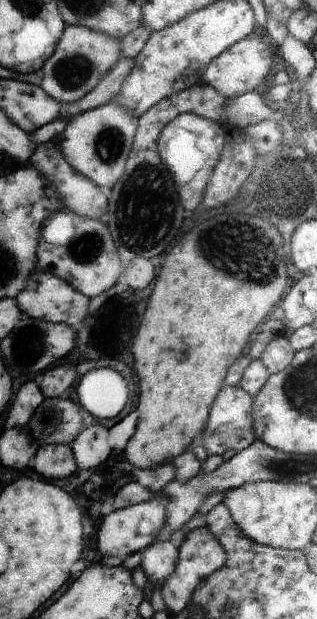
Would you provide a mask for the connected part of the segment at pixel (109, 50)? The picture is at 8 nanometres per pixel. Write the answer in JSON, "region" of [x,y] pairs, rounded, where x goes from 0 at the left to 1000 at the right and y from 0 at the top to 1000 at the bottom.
{"region":[[[211,42],[211,52],[186,68],[186,81],[129,113],[136,120],[129,142],[205,171],[237,168],[274,158],[274,152],[287,152],[350,113],[363,113],[382,94],[388,94],[388,61],[274,42]]]}

